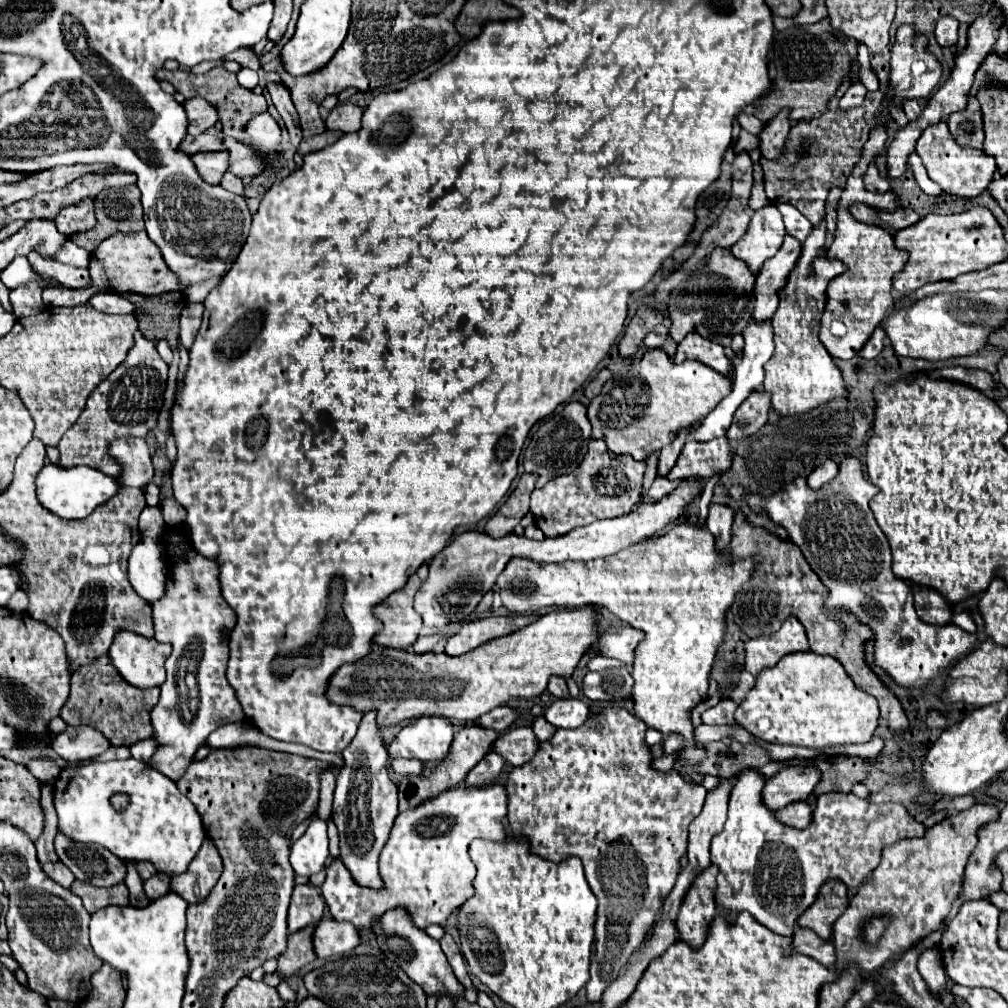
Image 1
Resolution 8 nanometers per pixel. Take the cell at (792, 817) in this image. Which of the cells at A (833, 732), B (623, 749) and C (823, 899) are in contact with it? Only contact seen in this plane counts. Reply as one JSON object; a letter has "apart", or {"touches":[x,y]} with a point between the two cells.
{"A":"apart","B":"apart","C":"apart"}

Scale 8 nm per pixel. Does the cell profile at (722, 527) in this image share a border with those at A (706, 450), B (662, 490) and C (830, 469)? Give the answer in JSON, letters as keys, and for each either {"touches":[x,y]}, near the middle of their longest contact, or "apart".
{"A":"apart","B":"apart","C":"apart"}

